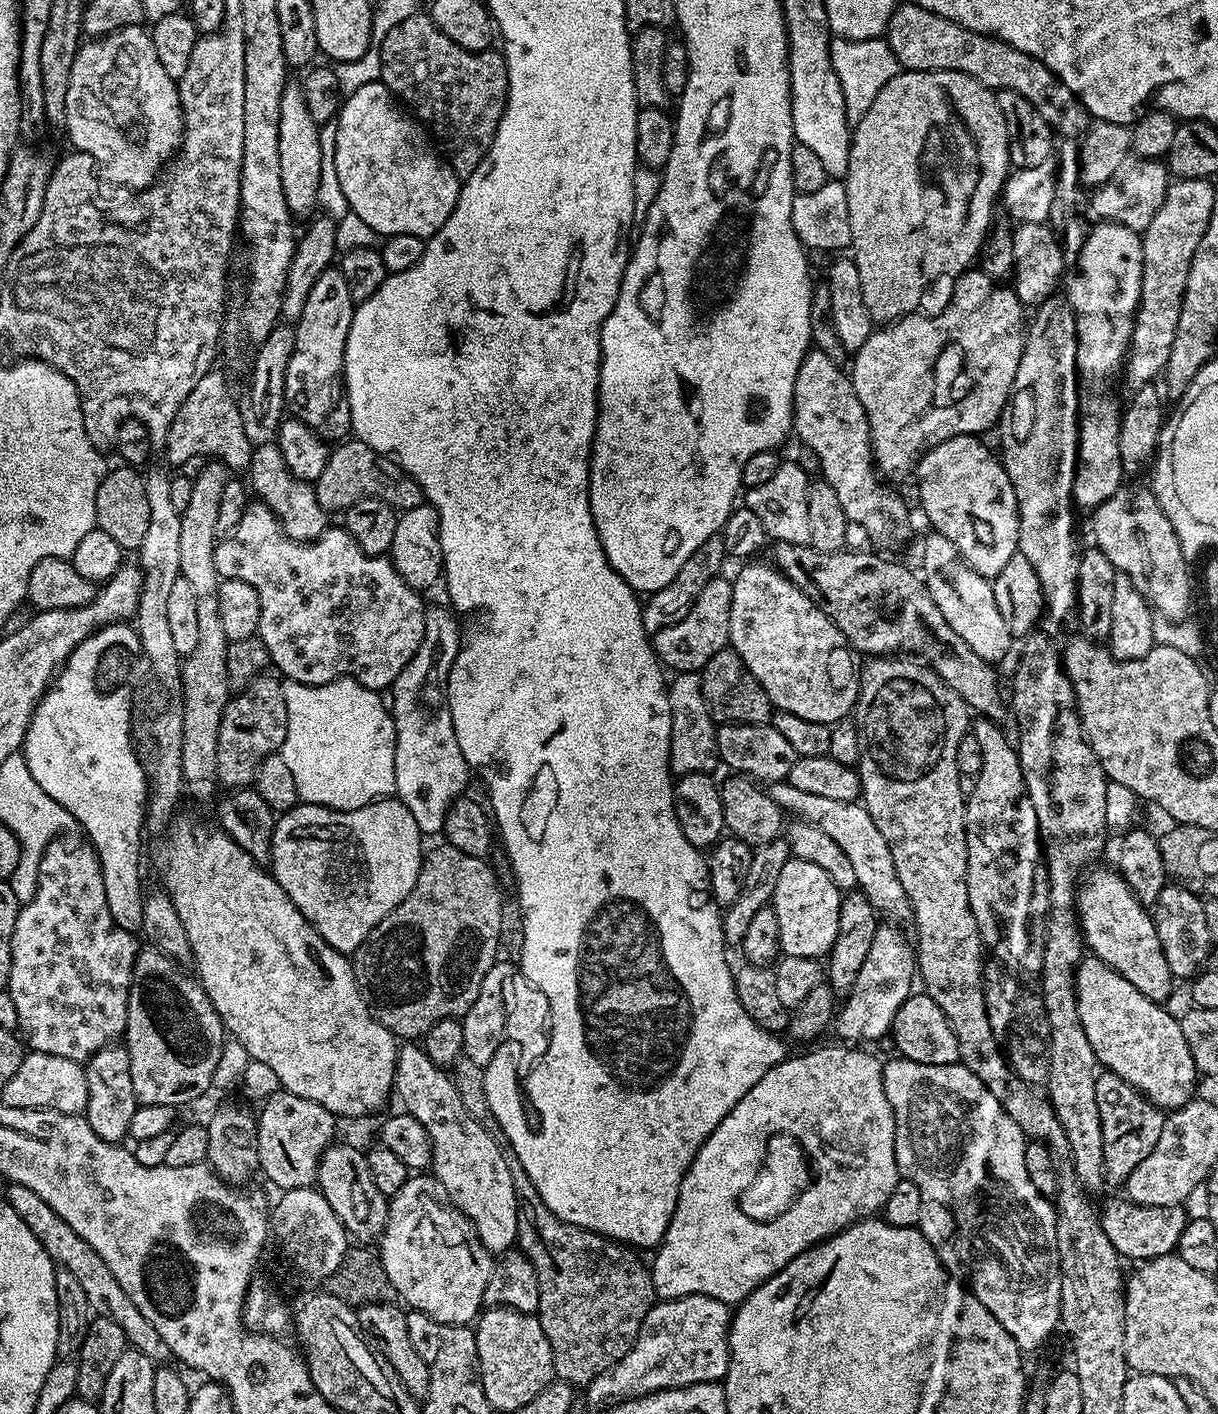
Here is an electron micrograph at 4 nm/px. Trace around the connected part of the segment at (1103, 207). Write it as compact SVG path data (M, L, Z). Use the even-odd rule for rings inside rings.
M1129 158L1118 166L1108 183L1091 193L1092 212L1101 221L1121 224L1132 232L1143 233L1144 228L1150 226L1150 218L1158 214L1158 206L1162 206L1166 198L1169 183L1170 173L1159 159Z

